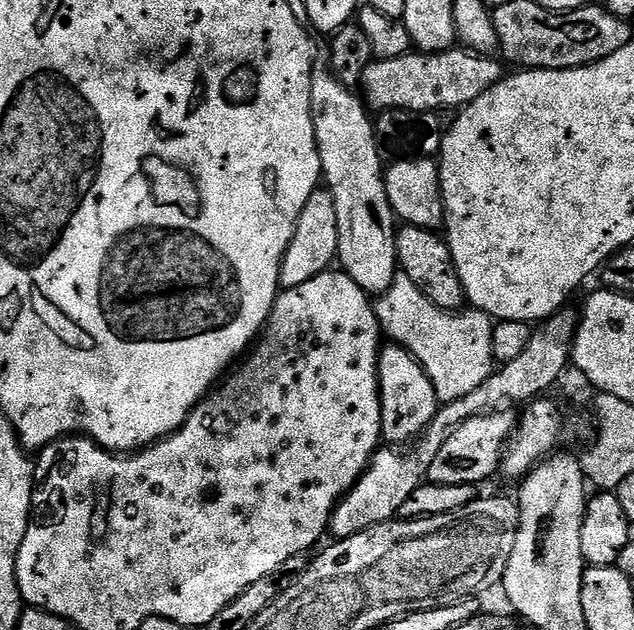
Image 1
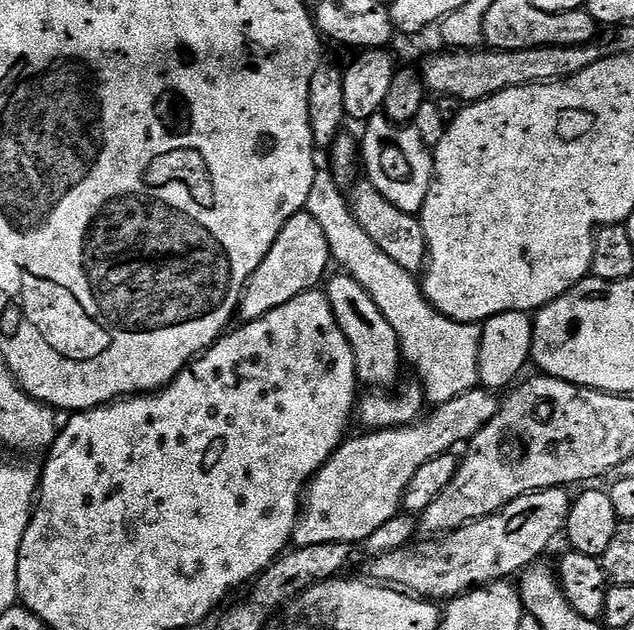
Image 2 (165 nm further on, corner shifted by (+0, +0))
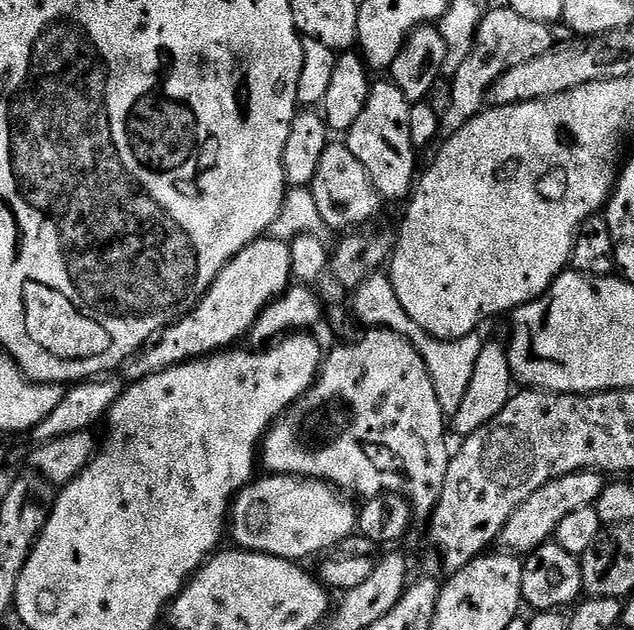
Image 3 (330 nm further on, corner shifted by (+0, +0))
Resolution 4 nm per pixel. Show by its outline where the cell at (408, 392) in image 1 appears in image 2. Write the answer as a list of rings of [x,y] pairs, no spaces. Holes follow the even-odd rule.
[[[339,274],[332,281],[327,281],[326,295],[329,308],[342,334],[346,336],[350,344],[350,350],[354,356],[356,378],[361,385],[369,384],[372,390],[388,390],[392,383],[400,376],[402,369],[402,357],[400,355],[400,343],[398,336],[394,334],[394,328],[386,318],[382,318],[382,312],[378,306],[374,306],[374,298],[354,282],[354,278],[347,274]]]

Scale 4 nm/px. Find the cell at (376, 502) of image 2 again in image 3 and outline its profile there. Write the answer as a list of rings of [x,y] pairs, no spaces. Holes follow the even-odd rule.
[[[264,474],[236,495],[230,505],[230,540],[237,549],[246,552],[265,552],[283,560],[304,562],[307,556],[316,556],[327,548],[335,549],[358,528],[358,508],[347,495],[327,480],[309,480],[307,476]]]

